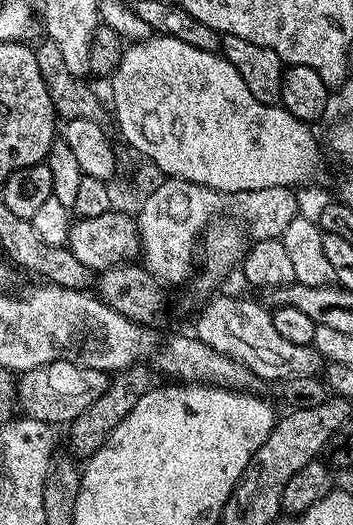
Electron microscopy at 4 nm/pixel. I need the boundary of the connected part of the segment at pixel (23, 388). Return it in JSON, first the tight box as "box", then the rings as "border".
{"box":[16,359,110,425],"border":[[[58,359],[49,365],[24,372],[16,382],[16,402],[20,410],[30,419],[41,420],[52,425],[69,425],[81,415],[110,383],[110,376],[101,370],[77,366],[73,362]]]}

